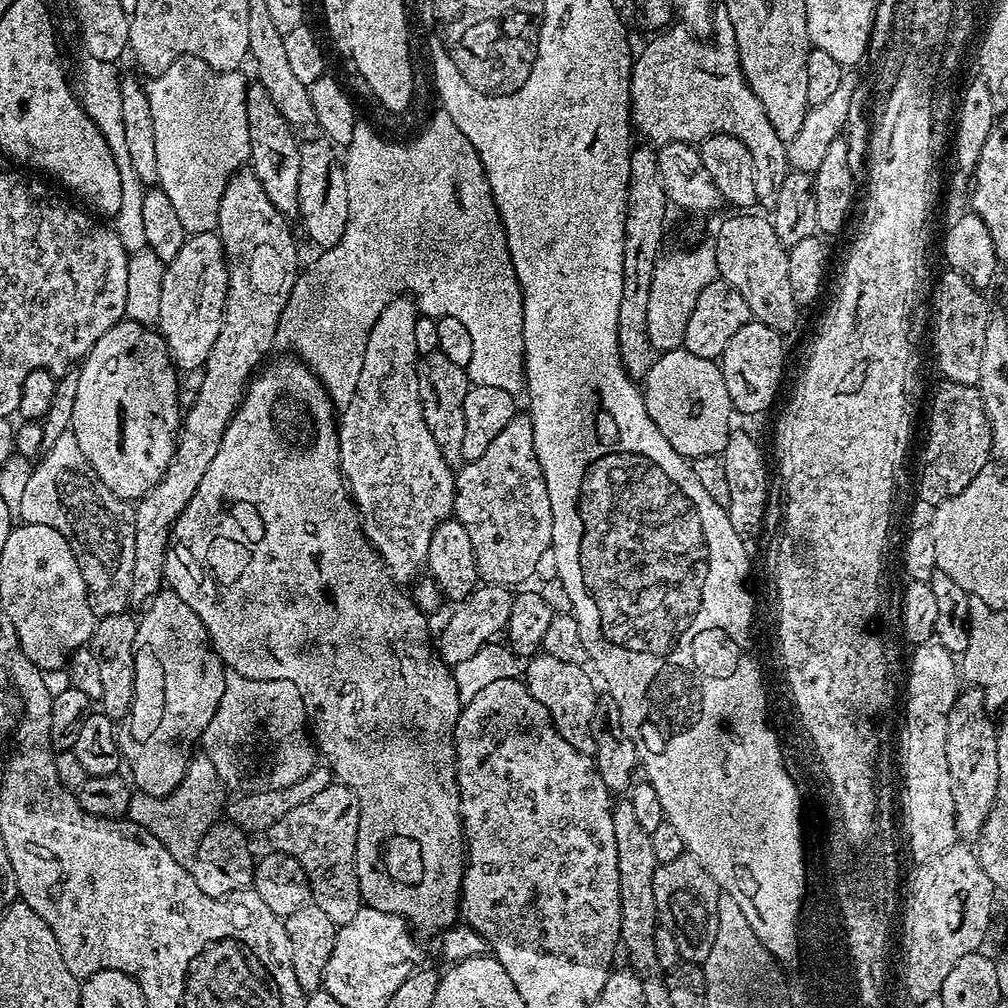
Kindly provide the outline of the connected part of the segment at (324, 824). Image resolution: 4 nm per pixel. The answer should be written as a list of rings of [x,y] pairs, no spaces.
[[[334,782],[326,786],[326,790],[314,794],[310,802],[302,802],[302,806],[290,810],[290,814],[274,822],[266,833],[275,851],[294,858],[298,866],[306,870],[311,903],[317,904],[337,926],[350,922],[362,906],[356,873],[359,813],[356,795],[345,784]]]

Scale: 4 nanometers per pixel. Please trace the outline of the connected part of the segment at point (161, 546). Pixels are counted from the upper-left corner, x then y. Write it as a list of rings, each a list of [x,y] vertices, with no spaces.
[[[241,170],[229,178],[220,199],[214,229],[228,263],[228,293],[222,330],[218,330],[210,358],[204,363],[196,397],[183,413],[170,466],[166,466],[166,474],[162,474],[160,481],[134,508],[134,578],[130,582],[133,605],[147,605],[165,587],[164,559],[170,551],[172,523],[180,517],[182,510],[186,510],[190,498],[198,494],[198,486],[202,486],[202,477],[206,470],[210,470],[214,454],[218,454],[222,434],[240,406],[250,377],[261,367],[263,356],[274,345],[282,310],[302,271],[296,240],[288,224],[291,224],[289,217],[281,214],[274,202],[266,198],[266,190],[262,190],[262,182],[258,182],[255,172]]]

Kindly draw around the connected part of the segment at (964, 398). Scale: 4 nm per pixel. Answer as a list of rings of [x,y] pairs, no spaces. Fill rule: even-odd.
[[[939,381],[928,412],[928,430],[922,450],[922,466],[916,496],[929,507],[936,507],[946,497],[954,497],[988,467],[993,455],[992,431],[980,389],[974,384]]]

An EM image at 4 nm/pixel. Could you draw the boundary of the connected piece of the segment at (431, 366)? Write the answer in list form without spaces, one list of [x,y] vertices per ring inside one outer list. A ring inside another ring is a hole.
[[[439,350],[423,357],[418,364],[418,394],[422,402],[422,414],[426,426],[430,426],[430,434],[434,434],[434,442],[438,442],[438,450],[442,450],[442,458],[453,470],[459,469],[465,463],[462,454],[462,441],[466,434],[466,394],[470,387],[468,373],[463,368],[454,366],[446,354]]]

